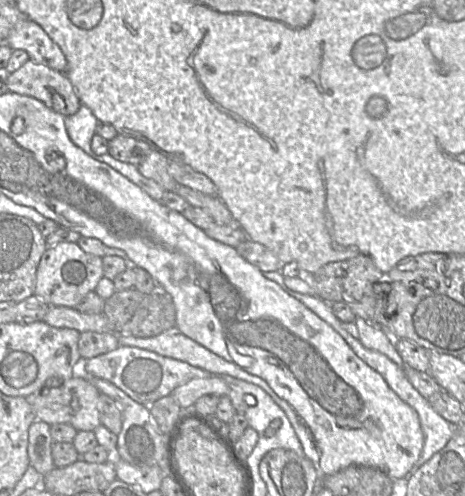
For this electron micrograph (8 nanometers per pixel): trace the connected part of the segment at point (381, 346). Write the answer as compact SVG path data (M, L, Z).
M358 316L353 323L341 322L341 327L358 339L364 347L386 355L403 370L407 368L395 348L395 340L383 328Z

